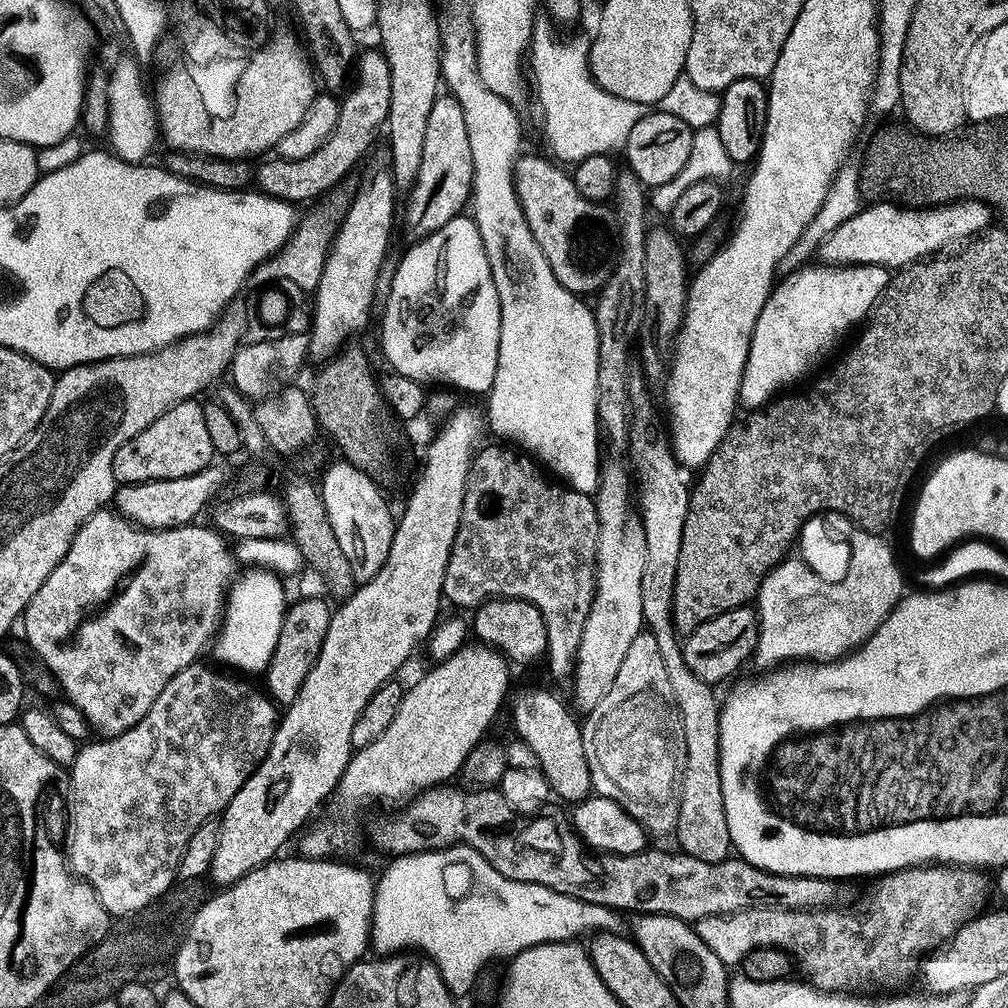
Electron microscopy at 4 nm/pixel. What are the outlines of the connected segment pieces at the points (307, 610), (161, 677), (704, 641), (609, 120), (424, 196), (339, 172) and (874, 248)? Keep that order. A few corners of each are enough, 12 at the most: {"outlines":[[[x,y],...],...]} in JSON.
{"outlines":[[[325,599],[285,611],[264,672],[275,703],[292,704],[321,653]],[[215,527],[152,530],[136,584],[52,656],[94,728],[133,728],[220,631]],[[744,605],[700,623],[681,648],[707,684],[732,675],[757,646]],[[533,23],[528,70],[557,161],[621,151],[646,103],[598,86],[592,36]],[[437,95],[404,232],[428,237],[472,195],[465,111]],[[361,51],[330,138],[310,158],[255,165],[265,196],[293,206],[330,191],[375,142],[390,66]],[[981,200],[875,201],[836,227],[823,263],[899,270],[989,227]]]}

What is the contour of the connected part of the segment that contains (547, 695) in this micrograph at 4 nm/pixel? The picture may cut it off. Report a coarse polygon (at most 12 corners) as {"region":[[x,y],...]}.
{"region":[[554,693],[513,702],[515,735],[537,755],[551,791],[592,792],[582,724]]}

